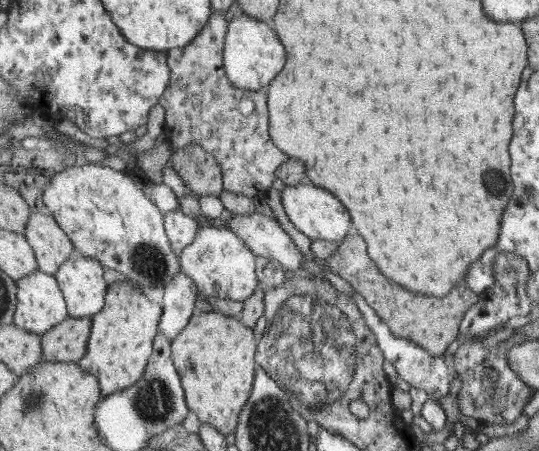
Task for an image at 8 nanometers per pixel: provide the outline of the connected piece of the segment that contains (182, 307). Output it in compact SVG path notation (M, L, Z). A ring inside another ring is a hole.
M184 271L174 277L174 281L166 285L164 298L164 320L160 320L160 333L168 338L176 339L196 313L196 304L200 290L194 279Z

